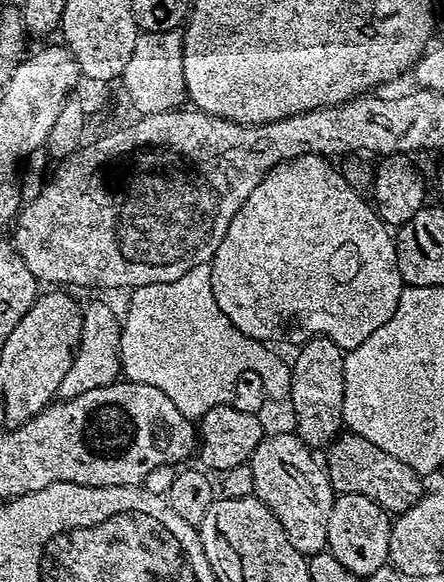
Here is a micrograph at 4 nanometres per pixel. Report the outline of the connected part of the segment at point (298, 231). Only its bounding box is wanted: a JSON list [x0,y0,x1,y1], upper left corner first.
[210,156,404,350]

